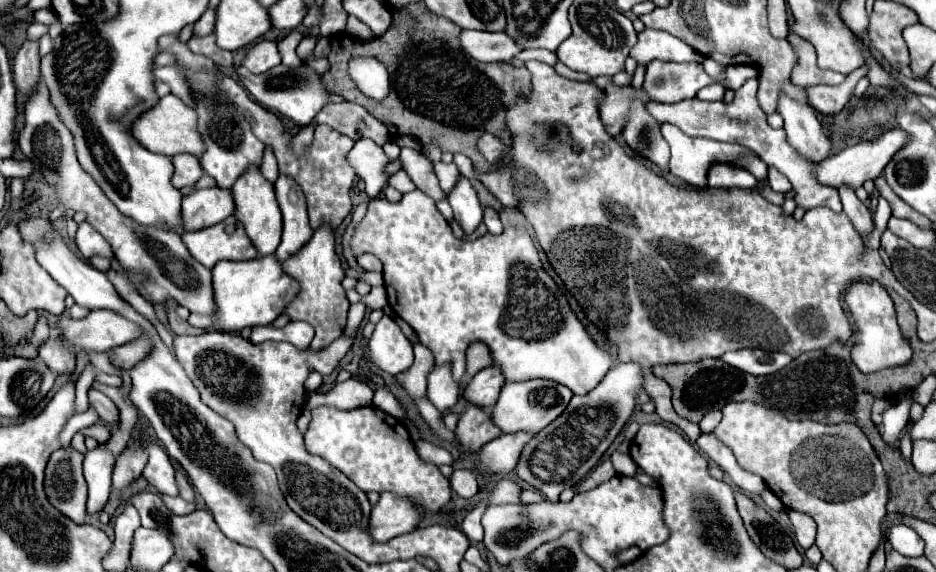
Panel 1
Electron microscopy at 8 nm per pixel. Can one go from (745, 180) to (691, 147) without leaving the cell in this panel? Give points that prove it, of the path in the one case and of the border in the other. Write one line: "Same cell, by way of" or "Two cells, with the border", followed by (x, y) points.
Two cells, with the border (708, 188), (707, 175), (710, 171), (710, 168), (713, 167), (713, 165), (727, 164), (730, 166), (737, 166), (738, 164)

